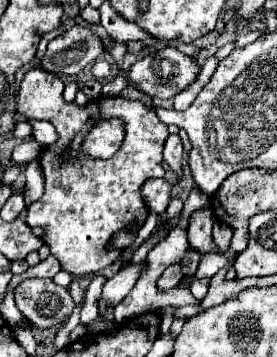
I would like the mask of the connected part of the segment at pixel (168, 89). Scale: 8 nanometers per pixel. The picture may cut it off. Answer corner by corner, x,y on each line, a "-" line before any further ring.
162,48
138,58
128,72
134,86
156,98
174,98
198,76
194,58
178,52
176,48

